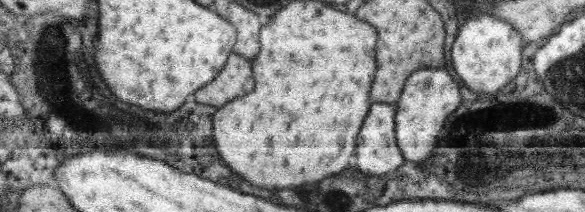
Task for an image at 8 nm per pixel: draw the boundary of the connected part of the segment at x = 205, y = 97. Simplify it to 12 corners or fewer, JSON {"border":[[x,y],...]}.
{"border":[[239,54],[196,91],[222,107],[254,88],[252,61]]}

